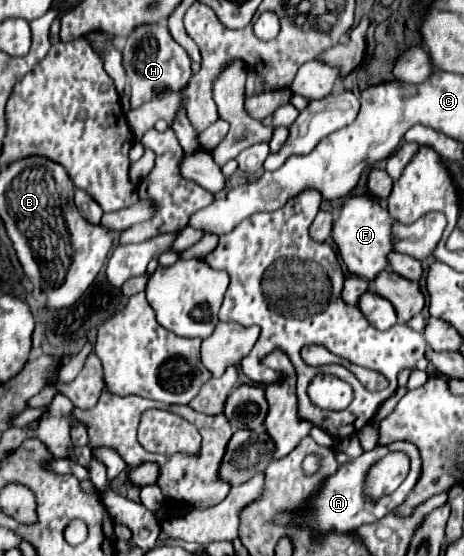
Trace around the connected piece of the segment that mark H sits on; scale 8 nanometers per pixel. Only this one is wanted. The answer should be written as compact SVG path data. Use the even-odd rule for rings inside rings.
M163 23L139 25L129 33L123 47L123 69L129 81L131 109L137 109L143 103L163 95L179 93L189 85L191 79L191 59L187 57L185 49L169 35L169 29Z

